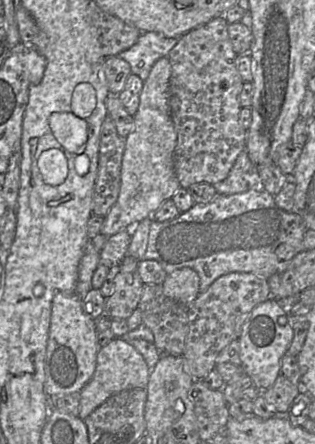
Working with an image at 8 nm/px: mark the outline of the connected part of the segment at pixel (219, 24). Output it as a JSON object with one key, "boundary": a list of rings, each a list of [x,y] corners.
{"boundary":[[[224,16],[183,34],[170,50],[171,65],[170,110],[177,134],[174,151],[174,170],[181,188],[195,183],[216,184],[227,178],[239,154],[245,149],[247,130],[239,121],[241,106],[239,95],[244,81],[236,67],[237,54],[228,35],[228,22]]]}

